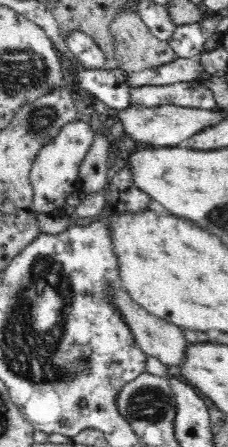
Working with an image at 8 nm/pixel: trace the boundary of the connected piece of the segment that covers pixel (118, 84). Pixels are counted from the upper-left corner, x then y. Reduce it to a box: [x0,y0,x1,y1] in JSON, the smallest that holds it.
[68,66,132,110]

